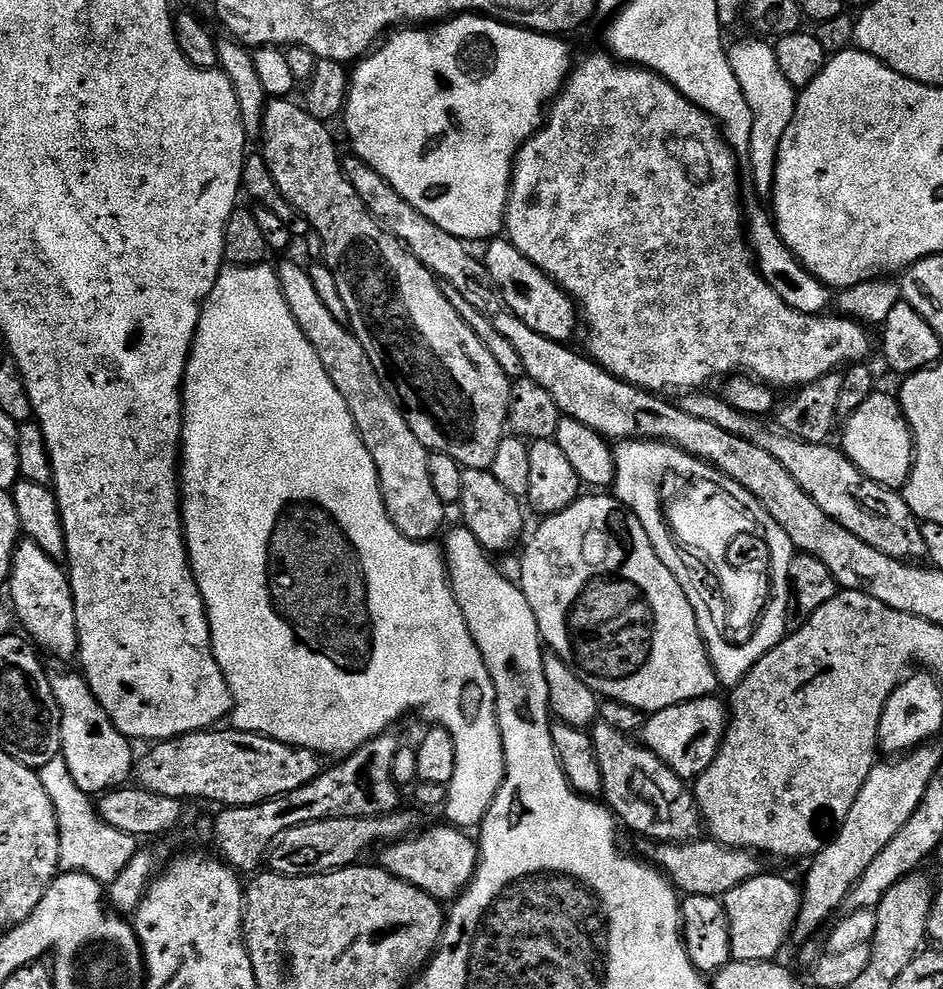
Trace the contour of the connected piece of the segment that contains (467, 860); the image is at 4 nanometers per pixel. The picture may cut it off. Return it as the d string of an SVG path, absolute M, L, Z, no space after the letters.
M455 826L443 827L425 827L409 836L407 840L381 847L378 864L402 882L430 894L434 899L452 902L468 887L472 875L476 873L478 844L473 837L472 840L468 837L471 835L465 834Z

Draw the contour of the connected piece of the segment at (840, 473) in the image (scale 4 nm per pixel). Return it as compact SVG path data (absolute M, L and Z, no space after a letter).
M708 390L685 392L679 397L678 403L693 418L714 422L714 426L746 438L746 442L754 442L754 446L766 450L766 454L774 454L790 478L794 478L794 482L798 482L798 486L802 486L802 490L806 490L806 494L810 494L810 498L814 498L814 502L818 502L818 506L822 506L822 510L830 514L834 522L846 526L846 530L862 538L866 546L874 546L874 550L895 560L920 562L927 557L926 544L920 533L921 521L912 513L903 495L891 488L883 488L869 476L864 476L862 470L858 470L839 447L831 448L828 442L811 444L797 440L795 436L789 436L775 427L767 428L763 419L739 412L724 401L723 395L711 396Z

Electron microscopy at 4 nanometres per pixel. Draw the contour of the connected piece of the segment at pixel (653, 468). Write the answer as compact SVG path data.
M625 440L617 443L614 448L614 457L616 460L616 479L614 481L614 495L629 512L642 522L642 530L646 530L646 538L650 538L650 546L654 546L654 554L660 552L673 552L672 543L668 540L667 533L664 531L664 500L660 496L660 484L656 479L663 472L668 472L676 464L676 459L681 459L680 449L673 444L663 442L649 442L647 440Z

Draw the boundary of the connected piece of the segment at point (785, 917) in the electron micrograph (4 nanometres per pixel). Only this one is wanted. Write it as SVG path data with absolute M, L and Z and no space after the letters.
M761 874L742 882L734 890L730 890L722 898L726 918L728 919L728 945L732 951L733 960L742 962L772 962L784 948L784 943L789 943L790 933L796 926L796 916L800 913L801 889L796 888L784 876L768 876Z

